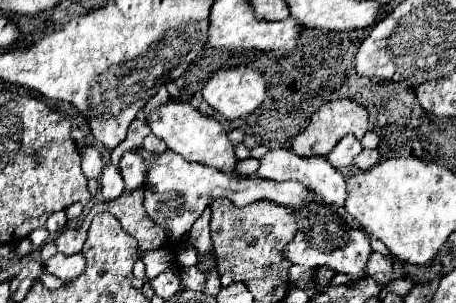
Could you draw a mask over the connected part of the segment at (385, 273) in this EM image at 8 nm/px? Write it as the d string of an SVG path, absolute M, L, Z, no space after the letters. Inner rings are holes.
M371 253L367 261L367 277L373 277L377 283L387 283L391 279L391 261L381 253Z

